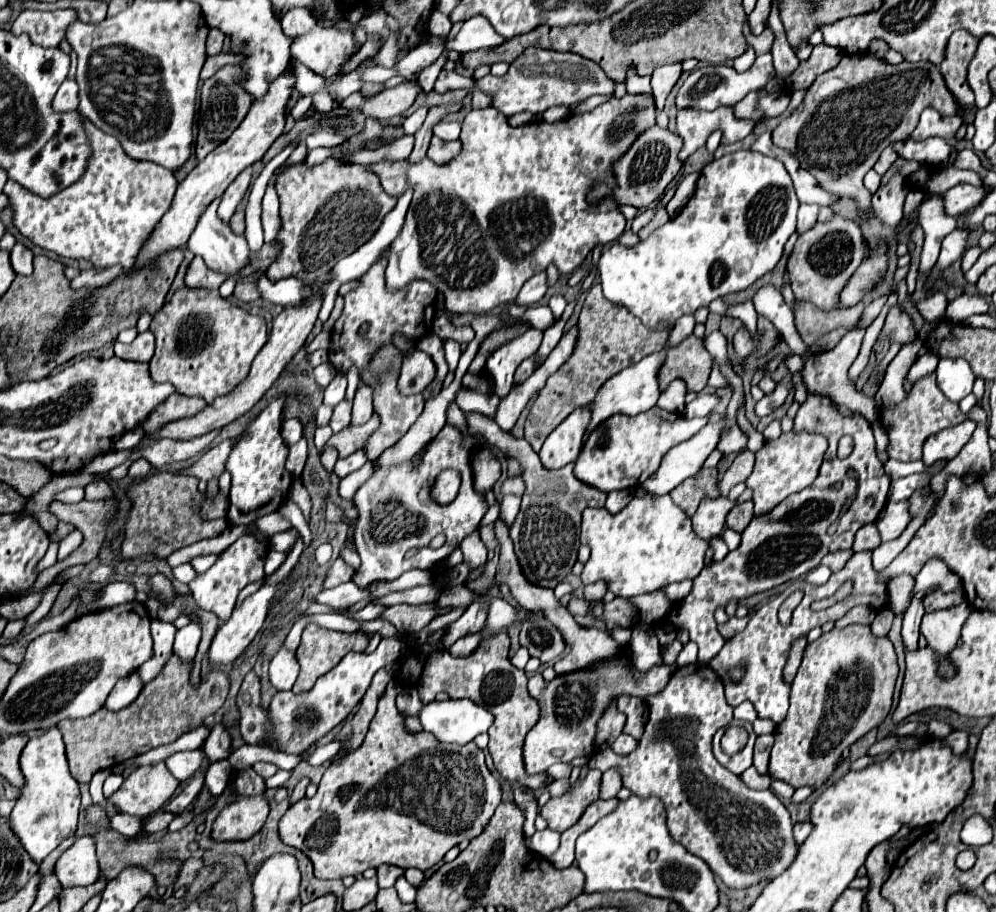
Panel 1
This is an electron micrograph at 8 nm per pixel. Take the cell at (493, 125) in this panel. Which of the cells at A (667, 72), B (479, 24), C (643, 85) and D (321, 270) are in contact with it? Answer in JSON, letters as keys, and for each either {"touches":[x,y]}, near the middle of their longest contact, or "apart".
{"A":{"touches":[653,103]},"B":"apart","C":{"touches":[638,94]},"D":{"touches":[380,183]}}

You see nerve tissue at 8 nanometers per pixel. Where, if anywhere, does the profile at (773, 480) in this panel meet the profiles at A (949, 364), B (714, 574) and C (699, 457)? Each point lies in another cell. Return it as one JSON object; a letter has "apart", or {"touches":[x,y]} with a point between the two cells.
{"A":"apart","B":{"touches":[817,475]},"C":"apart"}

